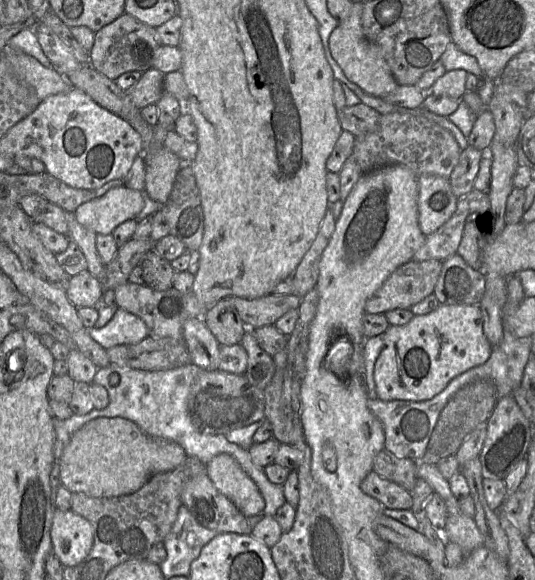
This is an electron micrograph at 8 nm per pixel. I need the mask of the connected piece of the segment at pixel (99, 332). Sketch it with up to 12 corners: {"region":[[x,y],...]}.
{"region":[[117,308],[88,333],[105,350],[149,336],[145,323]]}

